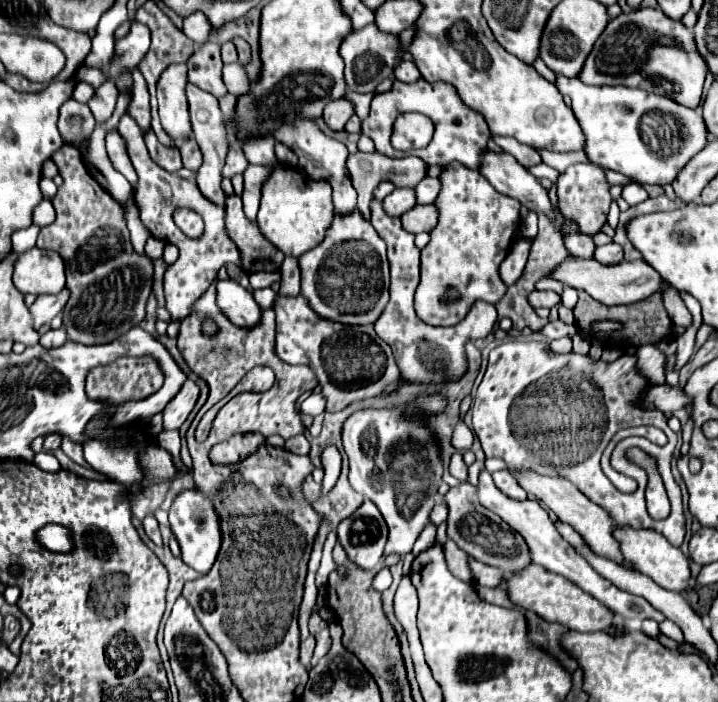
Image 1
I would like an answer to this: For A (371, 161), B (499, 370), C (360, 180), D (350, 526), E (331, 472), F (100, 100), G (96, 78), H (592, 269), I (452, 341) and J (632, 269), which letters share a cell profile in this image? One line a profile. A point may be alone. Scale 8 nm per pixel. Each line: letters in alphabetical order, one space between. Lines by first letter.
A C
B
D
E
F
G
H J
I

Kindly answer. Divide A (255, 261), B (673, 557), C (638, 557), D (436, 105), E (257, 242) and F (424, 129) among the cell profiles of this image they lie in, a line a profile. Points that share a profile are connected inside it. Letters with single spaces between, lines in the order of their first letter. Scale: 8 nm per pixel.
A E
B C
D
F

